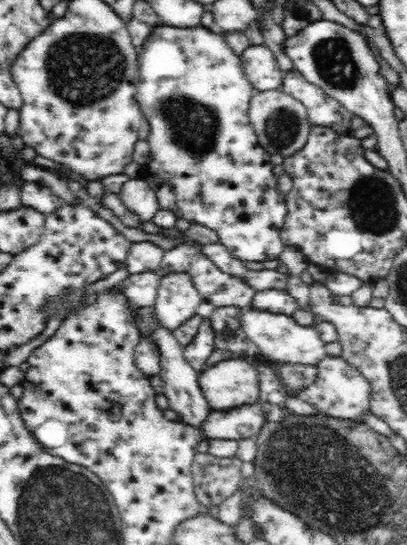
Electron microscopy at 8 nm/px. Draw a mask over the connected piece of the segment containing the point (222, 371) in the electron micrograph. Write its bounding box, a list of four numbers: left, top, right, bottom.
[199,360,259,410]

